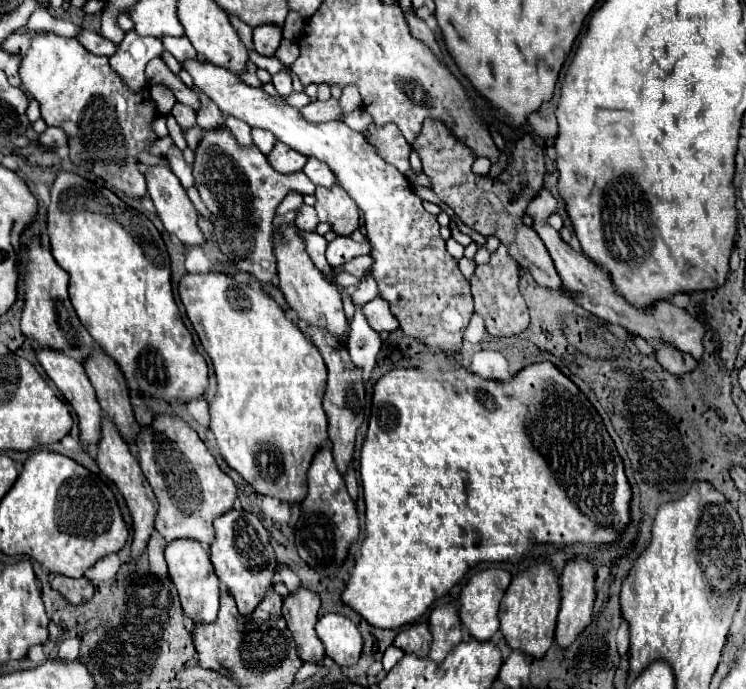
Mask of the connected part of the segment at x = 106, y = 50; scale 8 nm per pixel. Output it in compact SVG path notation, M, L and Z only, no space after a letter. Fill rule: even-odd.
M80 30L78 34L76 34L76 40L86 48L86 50L90 50L92 54L96 54L96 56L112 56L114 52L116 52L116 46L112 44L112 42L108 42L104 36L100 36L100 34L96 34L96 32L92 32L92 30Z

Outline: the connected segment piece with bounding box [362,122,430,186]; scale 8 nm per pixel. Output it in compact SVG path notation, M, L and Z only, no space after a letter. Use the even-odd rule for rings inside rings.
M370 122L362 134L364 134L366 142L376 148L378 156L384 158L388 164L394 164L398 170L402 170L402 174L406 174L412 184L430 186L430 182L424 174L414 174L410 170L410 164L408 164L410 144L406 142L406 138L402 136L402 132L396 124L378 126L376 122Z

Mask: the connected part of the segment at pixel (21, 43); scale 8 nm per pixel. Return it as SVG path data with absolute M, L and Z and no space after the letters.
M14 32L10 34L4 42L2 42L2 50L8 54L16 54L16 56L24 56L30 48L30 42L34 36L38 36L42 32Z

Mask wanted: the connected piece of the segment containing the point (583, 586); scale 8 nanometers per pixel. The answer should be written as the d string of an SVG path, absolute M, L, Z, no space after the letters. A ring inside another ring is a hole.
M576 558L566 564L560 586L560 612L556 624L556 646L566 650L590 624L594 606L594 568L588 560Z

